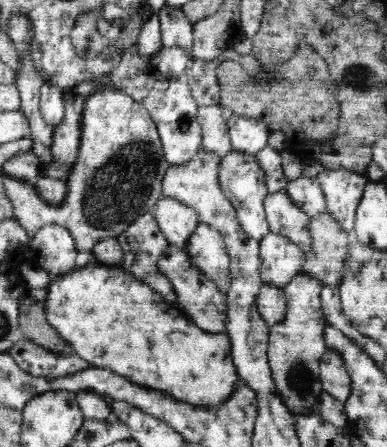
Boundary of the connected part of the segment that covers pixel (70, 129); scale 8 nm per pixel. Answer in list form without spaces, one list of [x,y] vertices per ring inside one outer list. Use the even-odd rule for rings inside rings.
[[[77,94],[74,100],[70,99],[64,107],[61,122],[58,122],[55,126],[51,126],[49,139],[49,161],[40,160],[37,177],[32,180],[31,185],[36,185],[41,178],[49,178],[51,180],[55,179],[65,181],[67,183],[79,151],[81,105],[83,105],[83,99],[84,96],[82,94]]]

